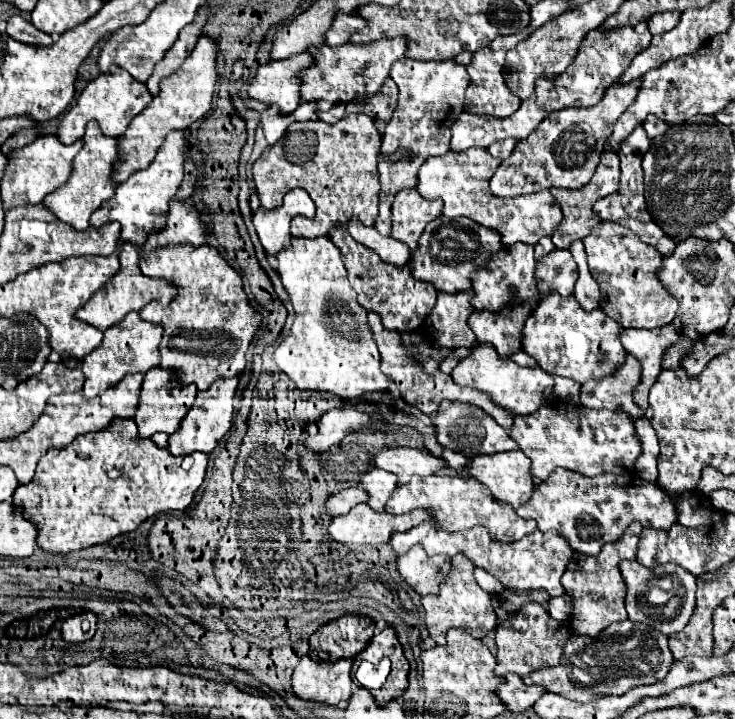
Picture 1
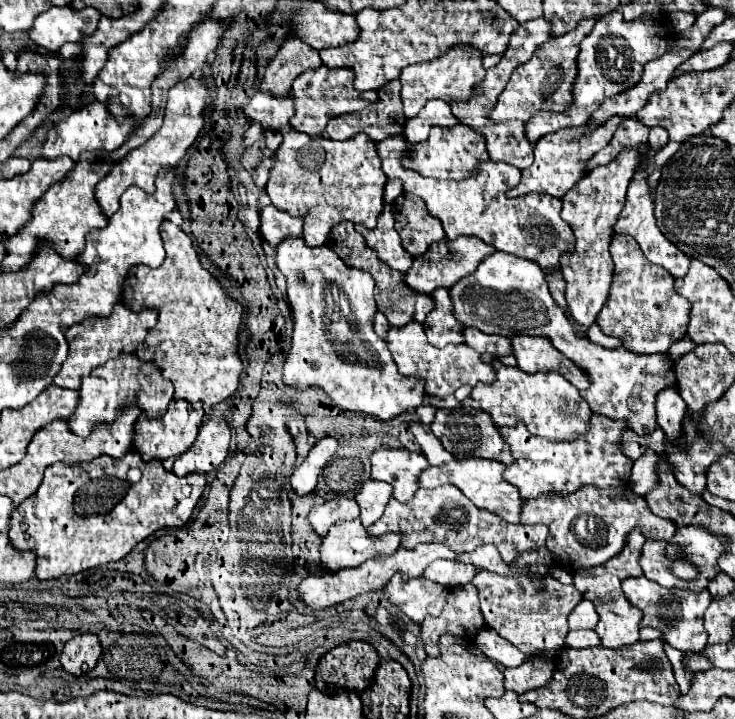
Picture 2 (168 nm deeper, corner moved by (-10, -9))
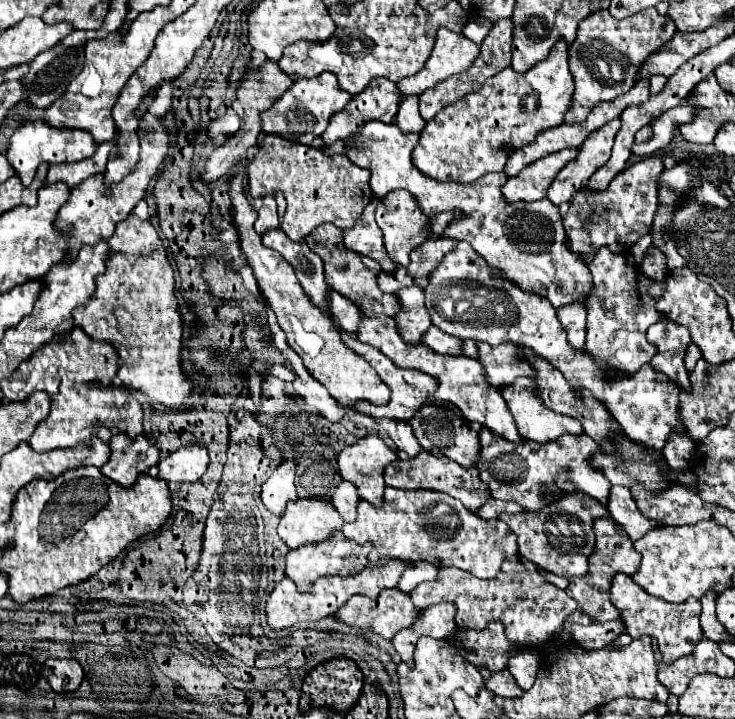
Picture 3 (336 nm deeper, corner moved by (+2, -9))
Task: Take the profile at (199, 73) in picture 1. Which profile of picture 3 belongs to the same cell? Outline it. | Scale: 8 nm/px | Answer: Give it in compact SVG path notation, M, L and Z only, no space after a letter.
M146 111L144 117L140 119L138 139L140 139L140 161L128 177L124 177L120 183L104 185L102 173L96 173L96 177L88 177L88 181L82 181L80 185L76 185L76 189L72 189L66 205L62 205L62 209L58 211L56 225L68 233L68 251L72 255L82 245L94 245L94 243L98 243L102 239L110 239L114 235L116 225L130 215L130 211L136 207L136 203L140 199L144 199L150 179L158 173L158 167L162 165L162 161L168 155L168 149L172 147L170 131L162 123L162 119L152 115L150 111Z

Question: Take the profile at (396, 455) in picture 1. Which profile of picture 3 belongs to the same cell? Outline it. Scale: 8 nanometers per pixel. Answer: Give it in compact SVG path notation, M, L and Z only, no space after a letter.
M368 435L338 453L338 469L342 479L352 481L360 497L372 505L384 501L384 469L398 455L376 435Z

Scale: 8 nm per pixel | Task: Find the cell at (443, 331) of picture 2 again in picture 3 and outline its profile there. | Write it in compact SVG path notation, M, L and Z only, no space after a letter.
M408 287L400 289L396 295L402 303L400 313L394 317L398 323L398 331L410 345L420 345L420 337L432 325L432 319L428 317L428 309L424 305L424 289Z

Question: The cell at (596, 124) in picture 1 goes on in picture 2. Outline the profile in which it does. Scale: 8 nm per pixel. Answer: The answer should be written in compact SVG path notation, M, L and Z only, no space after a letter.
M612 117L604 123L604 127L596 129L592 135L582 135L584 127L580 129L560 129L548 137L544 137L542 141L538 141L534 145L534 163L522 171L522 181L516 189L510 189L506 192L508 198L516 198L526 193L546 193L552 197L562 199L564 193L568 193L568 189L572 189L586 173L584 173L584 161L588 161L588 157L592 157L592 153L600 151L604 145L608 145L608 141L612 139L612 133L616 131L616 125L620 125L624 117Z

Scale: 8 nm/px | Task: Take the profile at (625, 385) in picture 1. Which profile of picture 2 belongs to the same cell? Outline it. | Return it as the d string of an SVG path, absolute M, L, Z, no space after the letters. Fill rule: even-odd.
M492 253L480 261L472 275L462 277L450 287L452 313L462 327L474 327L482 333L492 335L536 335L548 337L552 345L564 353L578 369L582 369L590 379L590 389L580 391L594 415L604 415L610 419L624 419L628 427L640 437L646 437L656 429L656 395L666 387L676 385L674 363L666 355L636 357L626 349L606 349L586 337L580 337L566 313L554 297L550 295L548 283L540 267L532 261L512 257L508 253ZM504 295L504 297L502 297Z

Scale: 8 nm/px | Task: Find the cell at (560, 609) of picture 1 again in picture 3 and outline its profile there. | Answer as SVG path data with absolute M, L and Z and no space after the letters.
M608 621L604 625L592 623L592 625L570 625L572 639L584 647L584 649L602 649L606 643L614 641L622 633L622 623Z

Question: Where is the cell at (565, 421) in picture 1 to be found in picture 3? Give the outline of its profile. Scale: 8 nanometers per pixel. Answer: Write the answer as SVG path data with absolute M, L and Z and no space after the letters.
M482 427L480 445L482 451L476 469L480 473L480 479L490 487L494 499L514 501L518 505L524 505L526 511L538 513L540 509L550 505L546 501L540 501L540 489L552 485L552 477L556 477L556 473L562 471L568 473L568 479L576 485L576 491L586 493L598 499L600 503L608 503L612 485L604 475L604 471L592 465L592 457L598 451L598 443L584 433L564 435L552 443L532 443L528 439L522 439L520 443L512 443L512 441L504 441L504 437L496 437L496 433Z

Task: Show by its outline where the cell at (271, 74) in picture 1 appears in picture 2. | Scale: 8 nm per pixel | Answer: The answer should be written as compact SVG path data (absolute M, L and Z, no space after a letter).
M258 93L252 99L258 101L246 105L244 113L252 121L262 123L264 129L276 131L288 123L288 117L292 117L292 95L288 95L286 99L278 99L278 97L268 97L268 93Z

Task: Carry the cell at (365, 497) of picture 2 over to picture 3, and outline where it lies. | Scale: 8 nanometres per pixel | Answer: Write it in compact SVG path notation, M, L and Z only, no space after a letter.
M342 481L336 487L336 491L332 493L332 503L336 505L336 509L342 515L342 519L346 523L352 523L356 519L358 503L360 503L360 495L356 491L356 485L352 485L350 481Z

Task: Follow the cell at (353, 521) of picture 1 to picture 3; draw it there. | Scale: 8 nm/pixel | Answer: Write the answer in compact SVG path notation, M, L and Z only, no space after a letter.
M336 531L336 533L332 533L332 537L328 537L328 541L302 545L300 549L290 551L286 557L286 575L292 581L296 581L300 591L308 591L314 581L318 581L326 575L348 577L348 575L360 573L368 565L368 553L370 553L370 547L360 547L354 541L348 541L342 535L342 531Z

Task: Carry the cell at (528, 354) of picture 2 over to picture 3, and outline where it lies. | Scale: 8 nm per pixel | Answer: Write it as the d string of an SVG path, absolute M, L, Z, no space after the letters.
M478 343L480 351L480 363L484 365L484 375L490 385L502 387L514 383L514 379L526 375L526 377L536 377L532 373L532 365L520 357L520 349L516 349L516 343L500 343L500 345L488 345L488 343Z

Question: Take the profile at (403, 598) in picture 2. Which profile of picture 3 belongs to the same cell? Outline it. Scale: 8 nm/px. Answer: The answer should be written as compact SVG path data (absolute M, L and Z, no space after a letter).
M398 587L384 589L380 593L378 601L356 595L346 605L342 605L336 613L340 621L358 627L358 629L370 629L384 639L392 639L400 629L412 627L416 617L420 615L420 609L412 605L410 593L400 591Z

